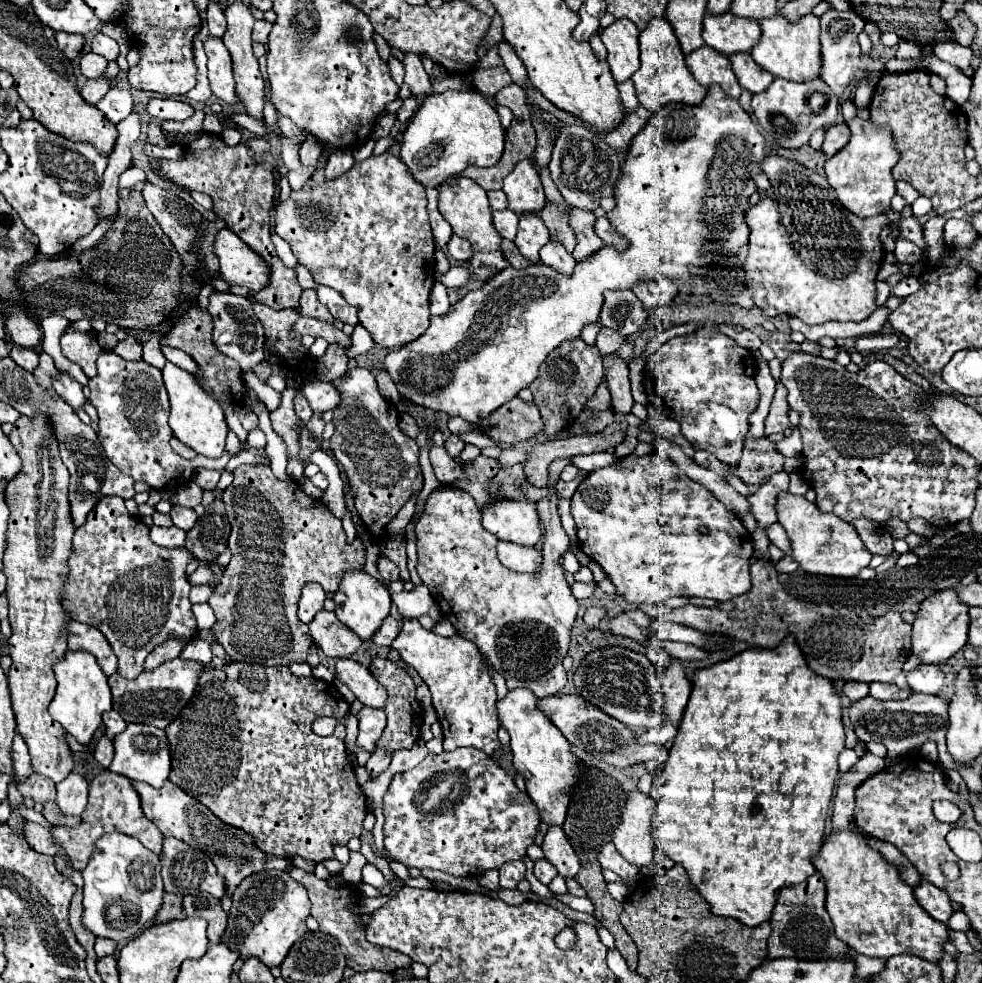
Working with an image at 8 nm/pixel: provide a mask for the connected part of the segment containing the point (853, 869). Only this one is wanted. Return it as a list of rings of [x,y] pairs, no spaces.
[[[850,826],[848,830],[832,830],[816,856],[814,868],[826,882],[826,910],[836,928],[836,936],[858,954],[884,958],[908,952],[928,962],[940,962],[948,928],[936,924],[914,898],[914,890],[900,880],[898,868],[880,858],[866,842],[866,834]]]

